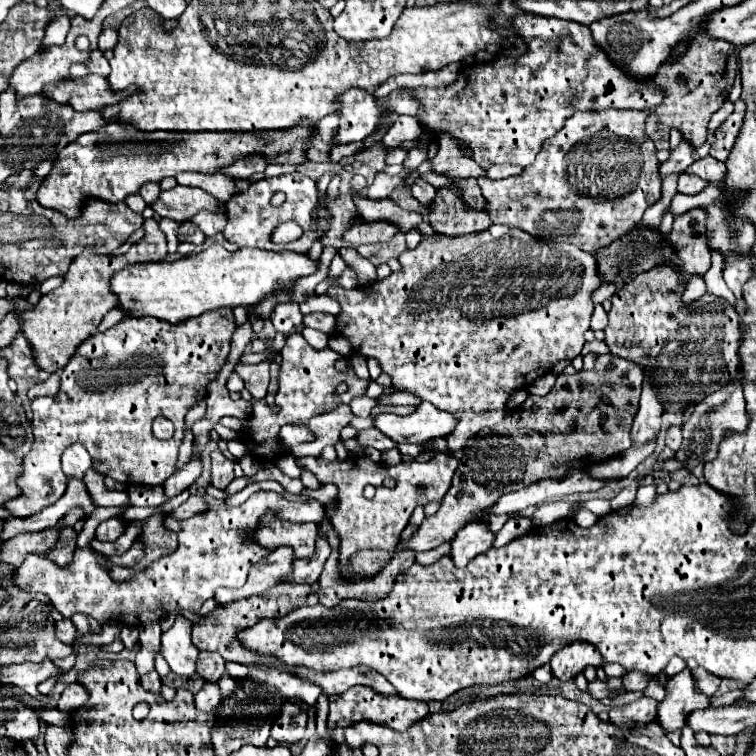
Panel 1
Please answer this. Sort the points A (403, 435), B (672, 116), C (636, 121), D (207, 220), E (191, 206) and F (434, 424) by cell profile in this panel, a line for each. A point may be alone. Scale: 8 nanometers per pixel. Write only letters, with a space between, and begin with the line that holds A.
A F
B
C
D
E

